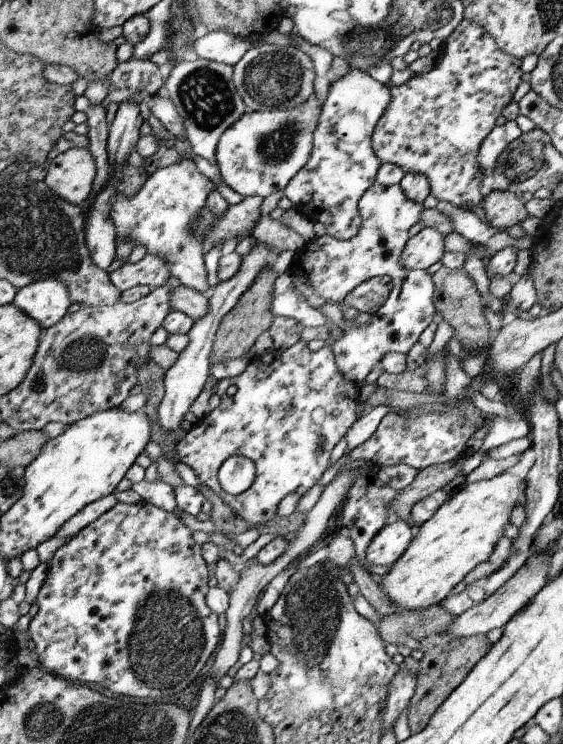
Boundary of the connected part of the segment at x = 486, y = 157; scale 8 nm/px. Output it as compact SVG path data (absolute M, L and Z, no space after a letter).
M507 121L503 125L495 126L492 132L482 141L477 161L481 166L481 173L485 177L494 170L500 153L503 153L508 144L516 140L521 133L516 121Z

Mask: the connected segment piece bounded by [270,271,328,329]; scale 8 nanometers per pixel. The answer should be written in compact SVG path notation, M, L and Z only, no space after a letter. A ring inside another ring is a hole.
M289 271L274 281L270 310L274 316L295 318L304 328L316 328L328 322L318 309L312 308L304 296L296 294Z

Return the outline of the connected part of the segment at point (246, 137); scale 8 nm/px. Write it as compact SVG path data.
M315 93L308 97L307 101L291 109L246 110L233 125L224 130L216 147L215 159L224 182L242 196L261 196L263 199L278 190L284 190L310 158L313 134L322 111L323 102L316 97Z

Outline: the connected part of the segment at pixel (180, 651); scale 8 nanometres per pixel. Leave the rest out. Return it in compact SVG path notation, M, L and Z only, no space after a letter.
M144 500L131 505L118 502L110 510L81 529L68 543L59 548L54 557L49 560L46 578L35 601L39 609L34 618L31 619L27 632L40 666L53 675L58 675L60 678L72 682L82 681L84 684L96 682L98 686L106 687L106 690L109 690L112 694L134 696L134 698L146 698L146 696L162 698L166 694L176 694L176 692L184 690L190 682L194 682L200 668L208 662L214 648L220 644L220 638L222 638L222 630L220 630L220 624L218 624L220 620L207 605L206 596L208 592L208 568L206 568L202 546L192 539L192 531L184 526L176 515Z

